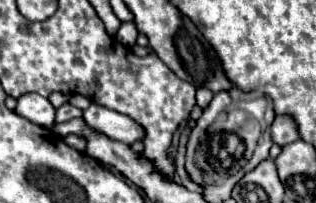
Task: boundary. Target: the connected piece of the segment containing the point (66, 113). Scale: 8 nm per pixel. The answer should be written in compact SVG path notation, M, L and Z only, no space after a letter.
M63 104L61 108L57 108L57 116L55 116L55 124L61 124L61 122L69 122L71 118L79 118L83 114L83 110L71 106L71 104Z

